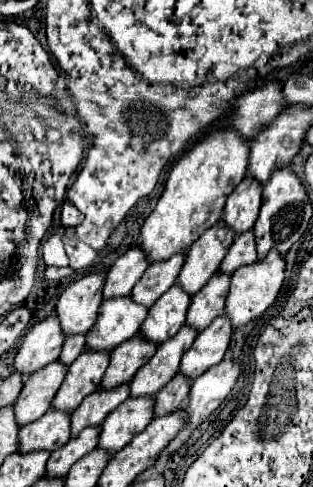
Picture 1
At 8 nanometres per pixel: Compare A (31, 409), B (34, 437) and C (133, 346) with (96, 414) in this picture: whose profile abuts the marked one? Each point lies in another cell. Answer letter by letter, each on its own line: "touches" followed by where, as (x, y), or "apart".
A: apart
B: touches (69, 426)
C: touches (114, 387)

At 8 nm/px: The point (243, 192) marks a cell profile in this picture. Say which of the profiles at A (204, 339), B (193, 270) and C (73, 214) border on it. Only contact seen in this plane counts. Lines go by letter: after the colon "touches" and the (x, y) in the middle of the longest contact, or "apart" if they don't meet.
A: apart
B: touches (229, 227)
C: apart

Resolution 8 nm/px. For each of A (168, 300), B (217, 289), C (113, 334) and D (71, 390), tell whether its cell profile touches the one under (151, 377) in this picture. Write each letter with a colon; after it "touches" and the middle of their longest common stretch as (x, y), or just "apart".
A: touches (171, 337)
B: touches (191, 327)
C: apart
D: apart

